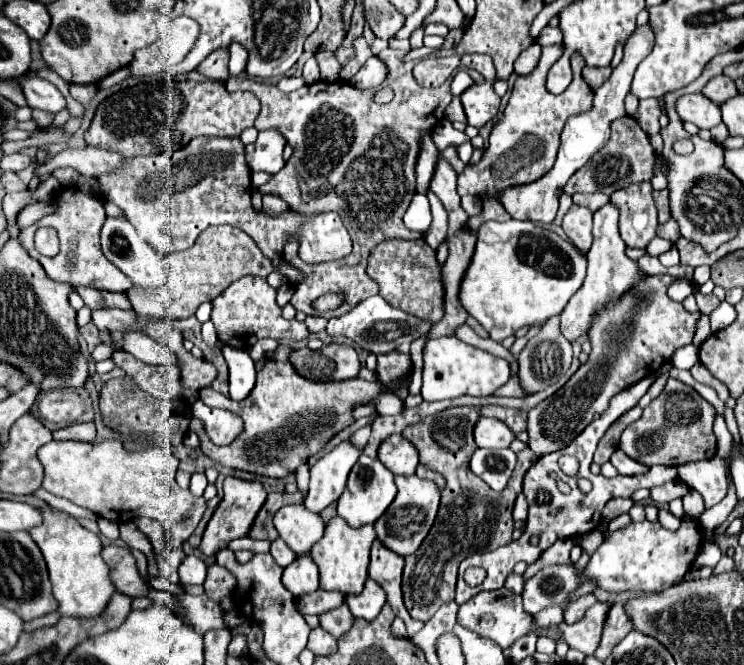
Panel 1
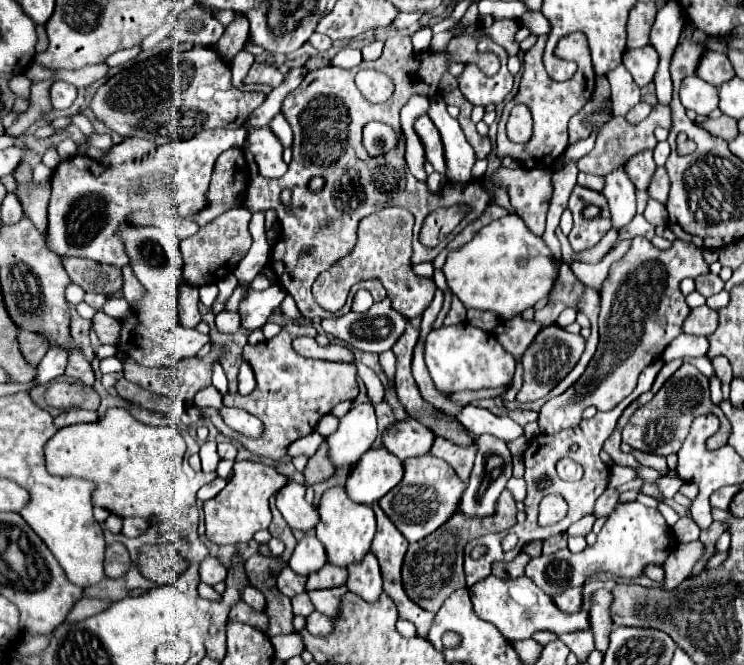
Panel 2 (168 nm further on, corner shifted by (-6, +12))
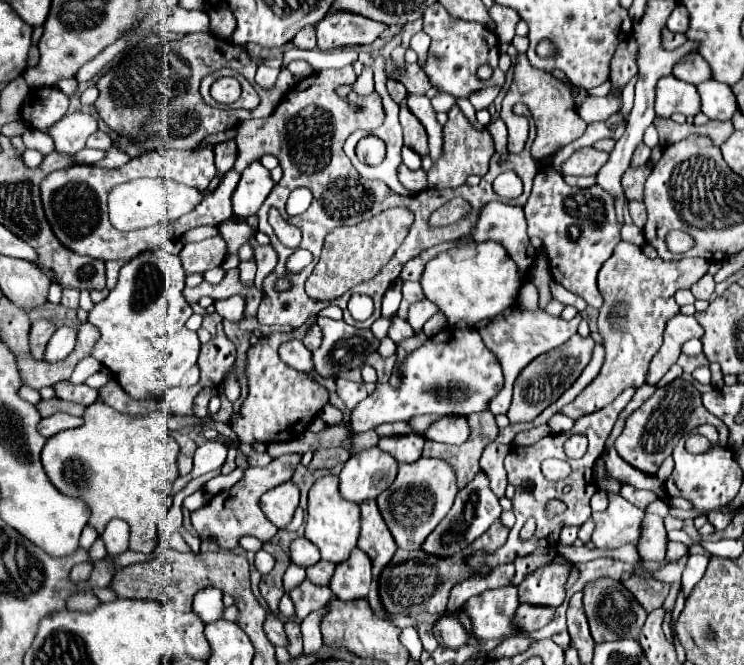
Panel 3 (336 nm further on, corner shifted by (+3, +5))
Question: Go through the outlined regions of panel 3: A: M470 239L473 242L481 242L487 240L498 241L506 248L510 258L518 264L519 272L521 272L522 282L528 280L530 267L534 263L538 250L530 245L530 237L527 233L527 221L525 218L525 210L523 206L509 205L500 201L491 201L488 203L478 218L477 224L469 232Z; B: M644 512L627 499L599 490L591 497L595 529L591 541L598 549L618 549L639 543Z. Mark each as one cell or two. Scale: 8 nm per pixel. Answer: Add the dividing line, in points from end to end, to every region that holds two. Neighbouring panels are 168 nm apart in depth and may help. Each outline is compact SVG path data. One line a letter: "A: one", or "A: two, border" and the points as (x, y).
A: one
B: two, border (608, 495), (609, 501), (607, 506), (603, 510), (591, 512)

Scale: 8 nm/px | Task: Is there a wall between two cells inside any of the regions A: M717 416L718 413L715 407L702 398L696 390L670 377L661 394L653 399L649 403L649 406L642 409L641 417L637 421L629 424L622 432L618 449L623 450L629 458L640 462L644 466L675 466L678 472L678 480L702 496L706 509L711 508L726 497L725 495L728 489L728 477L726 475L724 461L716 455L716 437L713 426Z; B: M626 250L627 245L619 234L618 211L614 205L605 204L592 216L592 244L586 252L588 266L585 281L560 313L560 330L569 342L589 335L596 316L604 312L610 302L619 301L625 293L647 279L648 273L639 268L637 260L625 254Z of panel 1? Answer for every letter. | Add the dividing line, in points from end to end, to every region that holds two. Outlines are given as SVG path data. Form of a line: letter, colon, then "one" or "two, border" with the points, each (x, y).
A: two, border (716, 455), (695, 460), (675, 466)
B: one

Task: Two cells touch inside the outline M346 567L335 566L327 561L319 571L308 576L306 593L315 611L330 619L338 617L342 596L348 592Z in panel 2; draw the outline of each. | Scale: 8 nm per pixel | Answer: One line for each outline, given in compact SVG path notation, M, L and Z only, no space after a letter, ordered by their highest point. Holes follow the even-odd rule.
M327 561L319 571L308 576L306 591L322 590L323 588L336 588L345 585L348 573L346 567L335 566Z
M347 586L323 588L322 590L306 591L315 611L321 612L330 619L338 617L342 596L348 592Z

